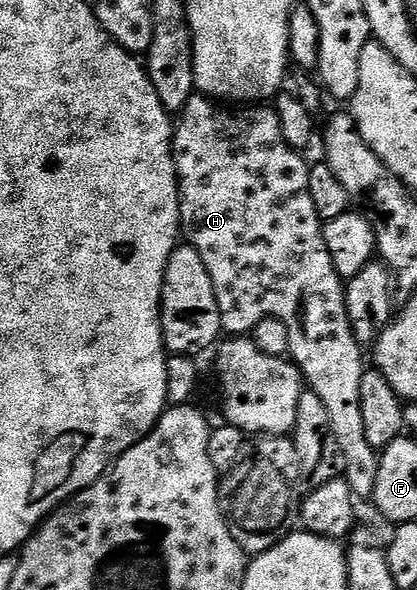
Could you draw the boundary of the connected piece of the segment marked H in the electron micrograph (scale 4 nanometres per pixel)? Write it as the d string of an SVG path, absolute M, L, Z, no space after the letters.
M195 94L187 102L187 106L176 121L173 129L173 161L177 167L177 182L181 189L181 226L183 236L188 247L194 248L203 258L203 266L207 266L207 274L211 274L211 286L215 286L215 298L219 302L219 314L221 315L221 327L230 337L241 338L252 333L263 318L279 318L283 326L287 326L287 334L291 334L291 350L289 356L294 364L301 370L304 383L308 391L319 394L323 406L327 406L327 415L331 418L331 426L335 429L335 438L339 442L339 450L345 459L343 479L351 486L354 496L358 501L372 501L375 490L375 474L379 474L379 462L381 461L378 449L367 442L367 433L363 430L363 406L359 402L359 386L363 382L363 374L367 371L367 360L361 357L363 346L355 338L351 330L351 322L347 318L347 302L345 301L345 284L341 275L335 270L331 262L331 254L327 254L327 242L323 238L321 229L323 221L315 210L315 202L311 202L311 190L309 189L310 165L300 151L291 146L283 138L281 123L276 111L269 106L241 106L232 112L232 107L222 106L214 102L210 97Z

